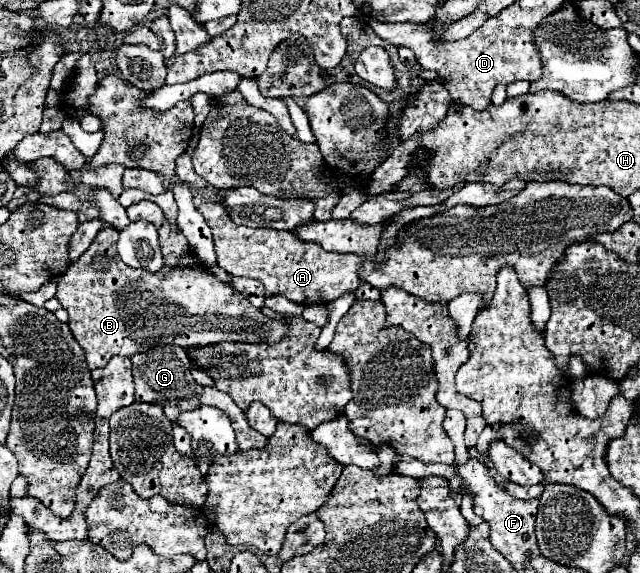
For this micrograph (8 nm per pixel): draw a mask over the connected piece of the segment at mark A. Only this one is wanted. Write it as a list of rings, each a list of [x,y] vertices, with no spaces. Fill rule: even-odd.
[[[206,201],[198,205],[198,211],[212,227],[218,265],[230,275],[262,281],[266,297],[284,295],[286,299],[300,305],[320,305],[360,287],[358,263],[362,263],[362,259],[358,259],[356,255],[328,253],[314,241],[298,239],[294,231],[250,229],[246,225],[236,225],[222,201]]]

